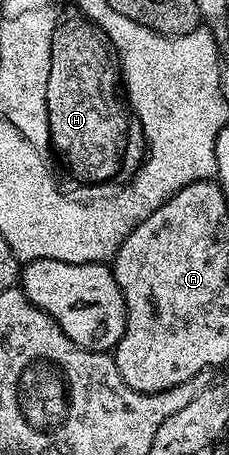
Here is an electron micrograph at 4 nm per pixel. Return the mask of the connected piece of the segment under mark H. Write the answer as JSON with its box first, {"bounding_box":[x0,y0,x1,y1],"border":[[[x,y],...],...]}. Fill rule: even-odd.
{"bounding_box":[45,16,130,182],"border":[[[84,16],[62,17],[54,29],[51,40],[51,68],[47,76],[45,107],[49,122],[48,141],[57,149],[61,162],[81,182],[105,182],[113,178],[123,166],[125,137],[129,134],[130,115],[124,101],[117,99],[119,94],[119,63],[113,53],[109,37],[94,22]]]}

